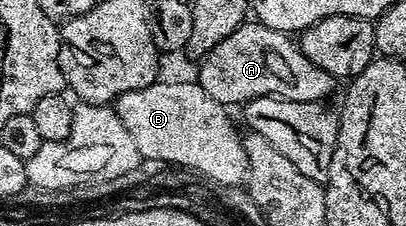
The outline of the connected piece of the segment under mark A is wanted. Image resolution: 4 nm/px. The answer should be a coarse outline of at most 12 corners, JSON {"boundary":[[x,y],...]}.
{"boundary":[[240,24],[196,83],[226,106],[316,104],[338,77],[290,33]]}

